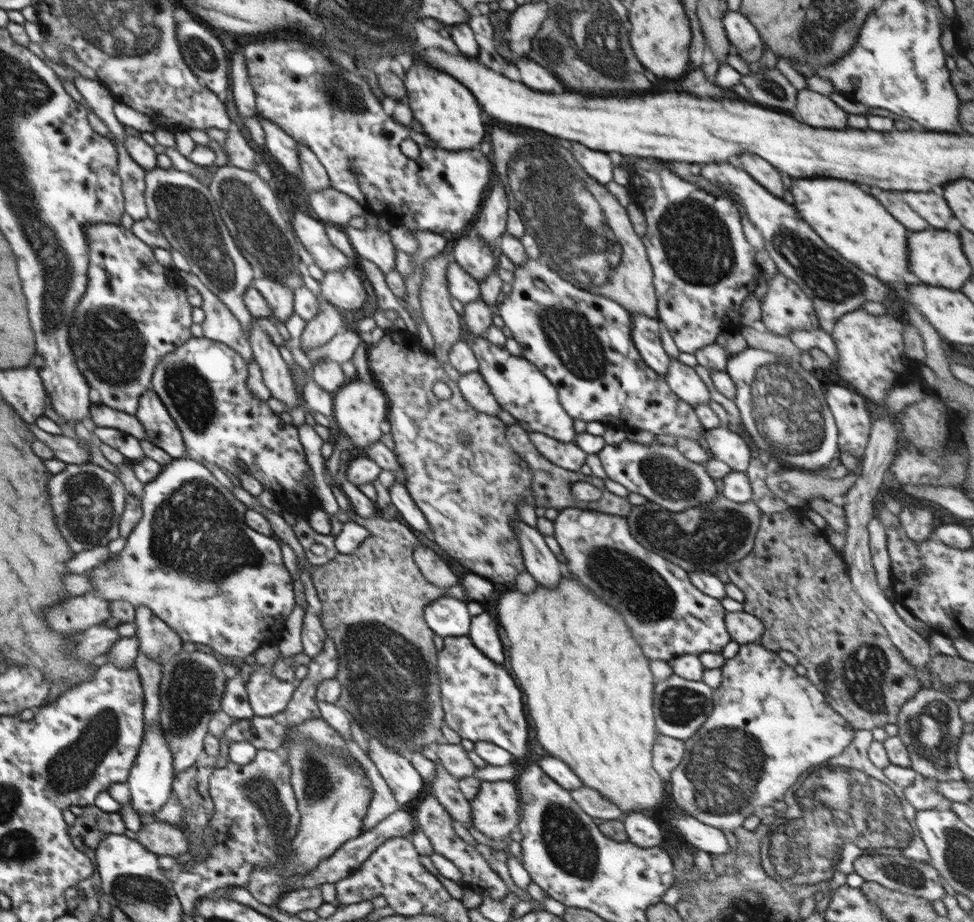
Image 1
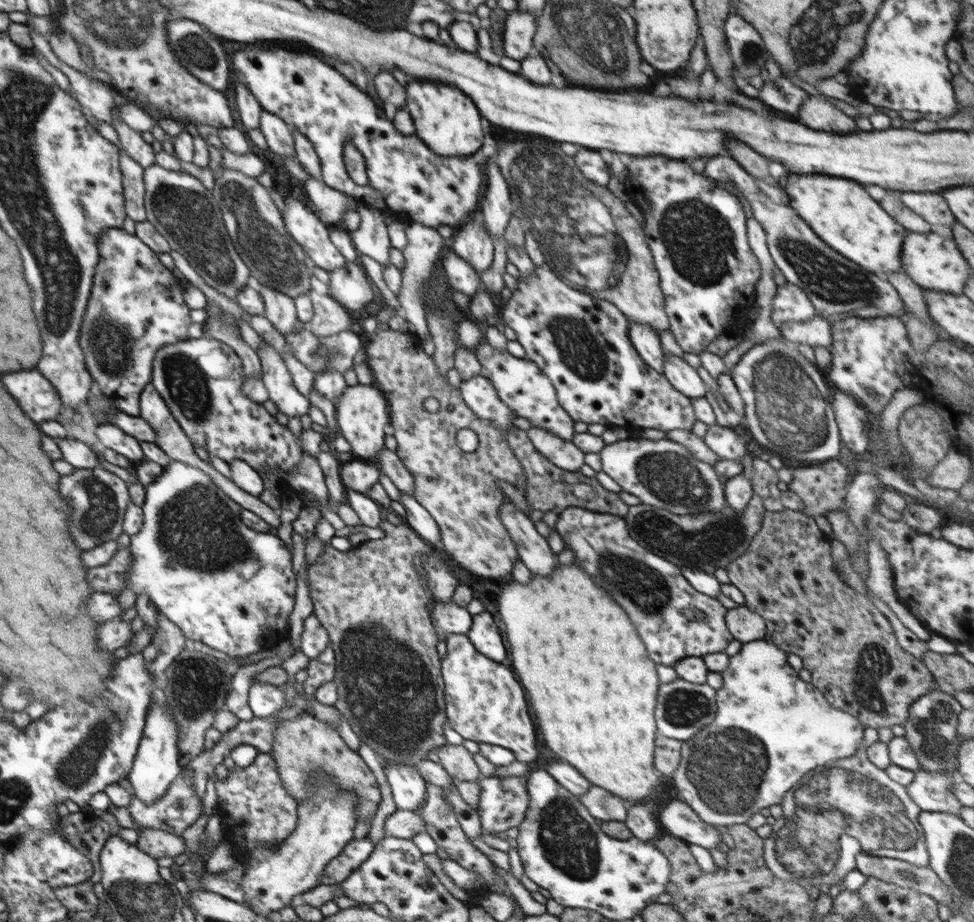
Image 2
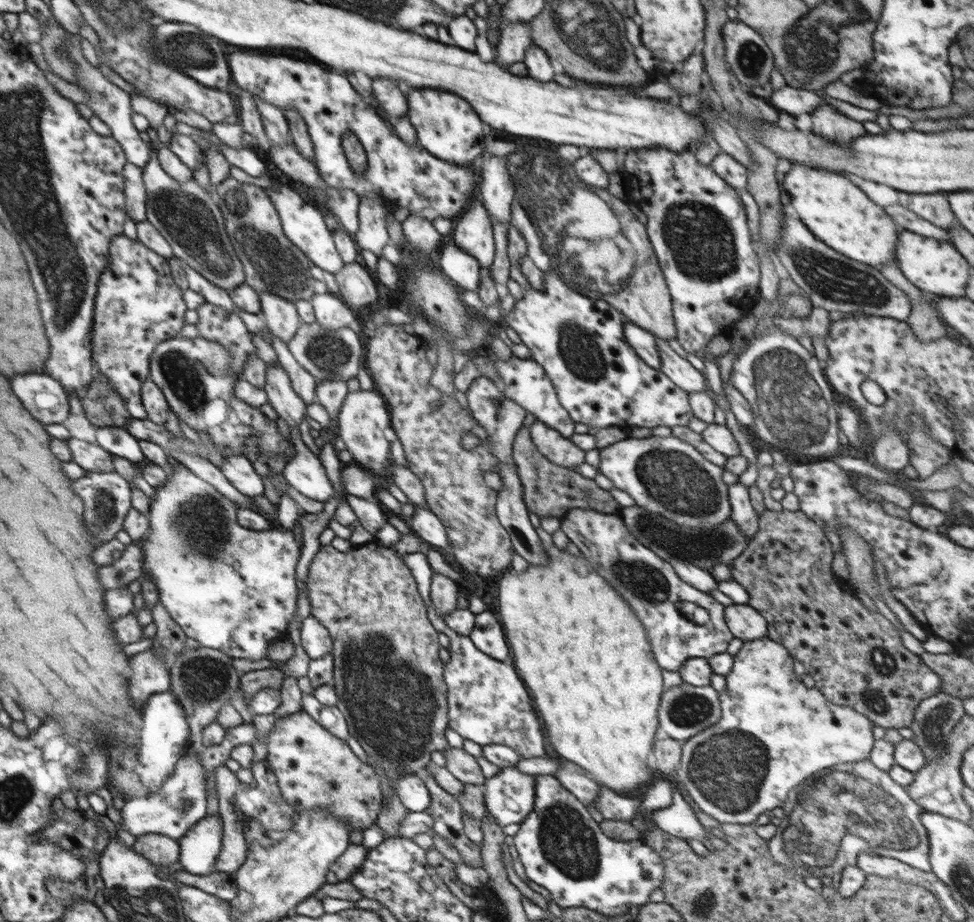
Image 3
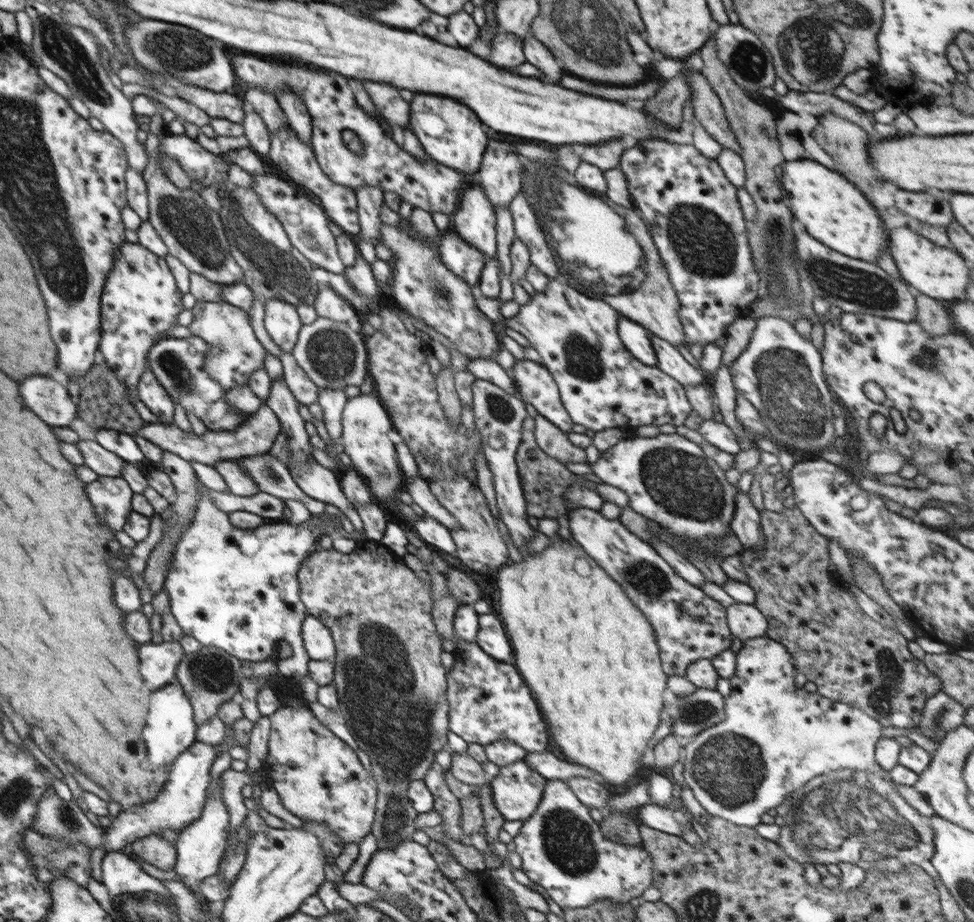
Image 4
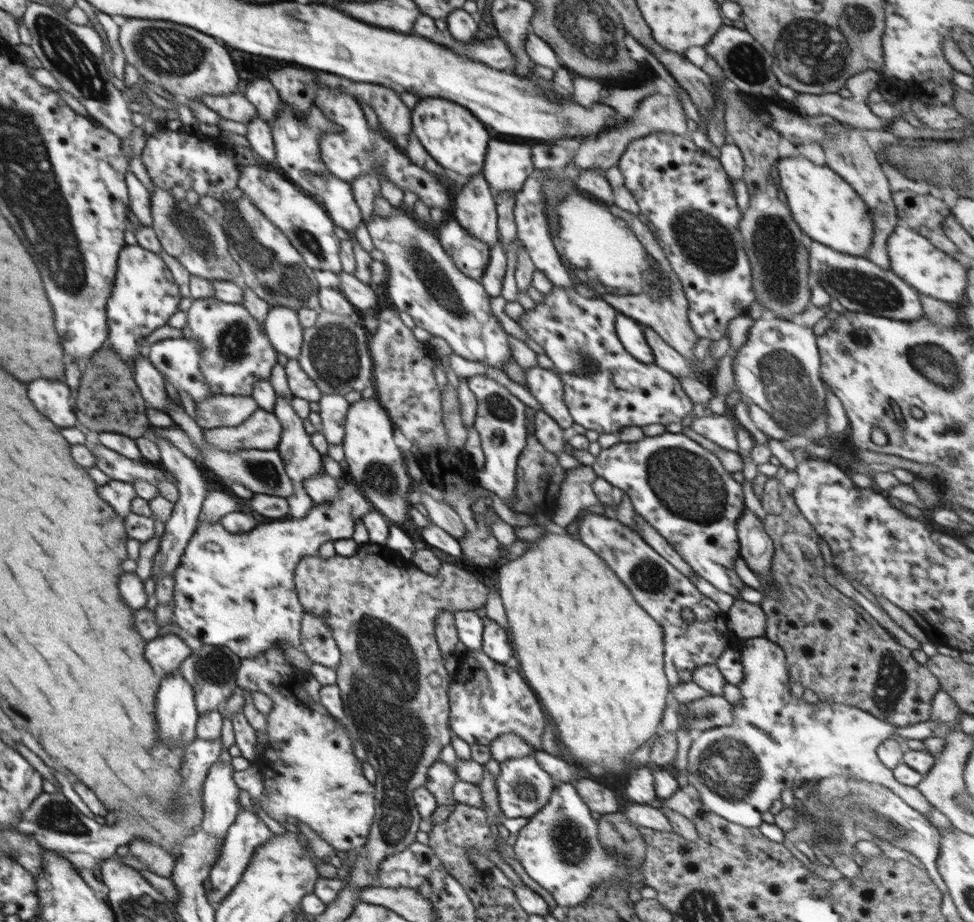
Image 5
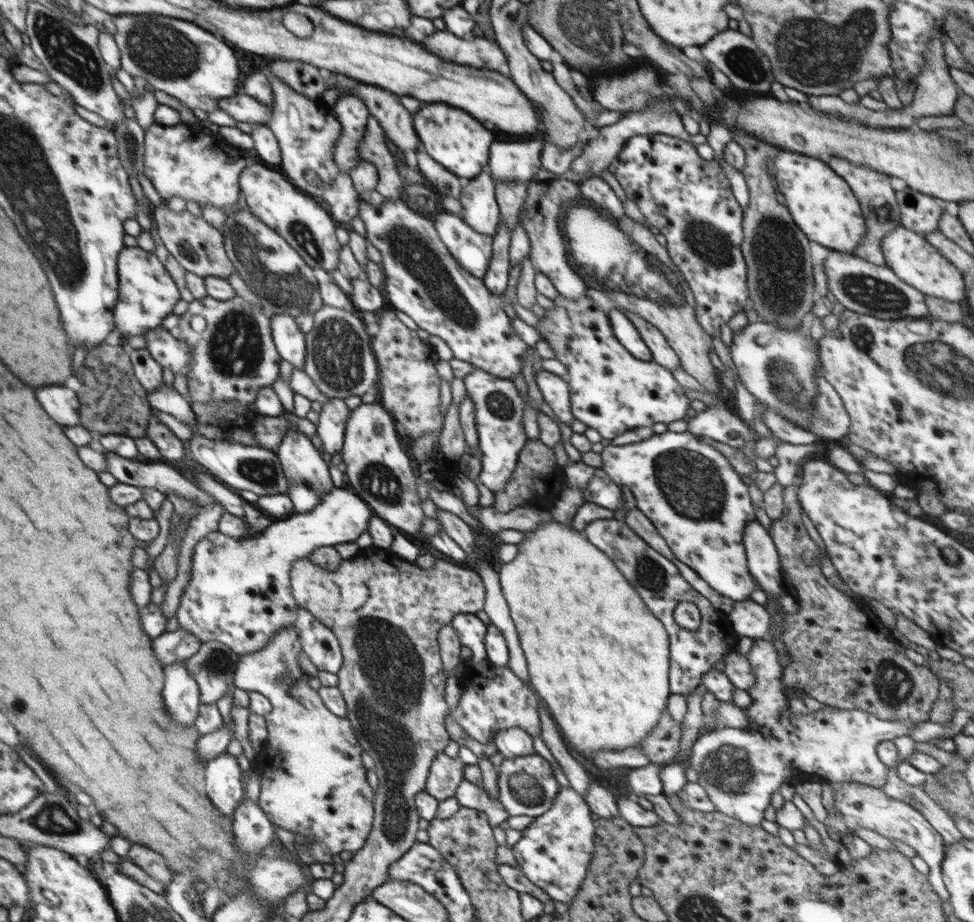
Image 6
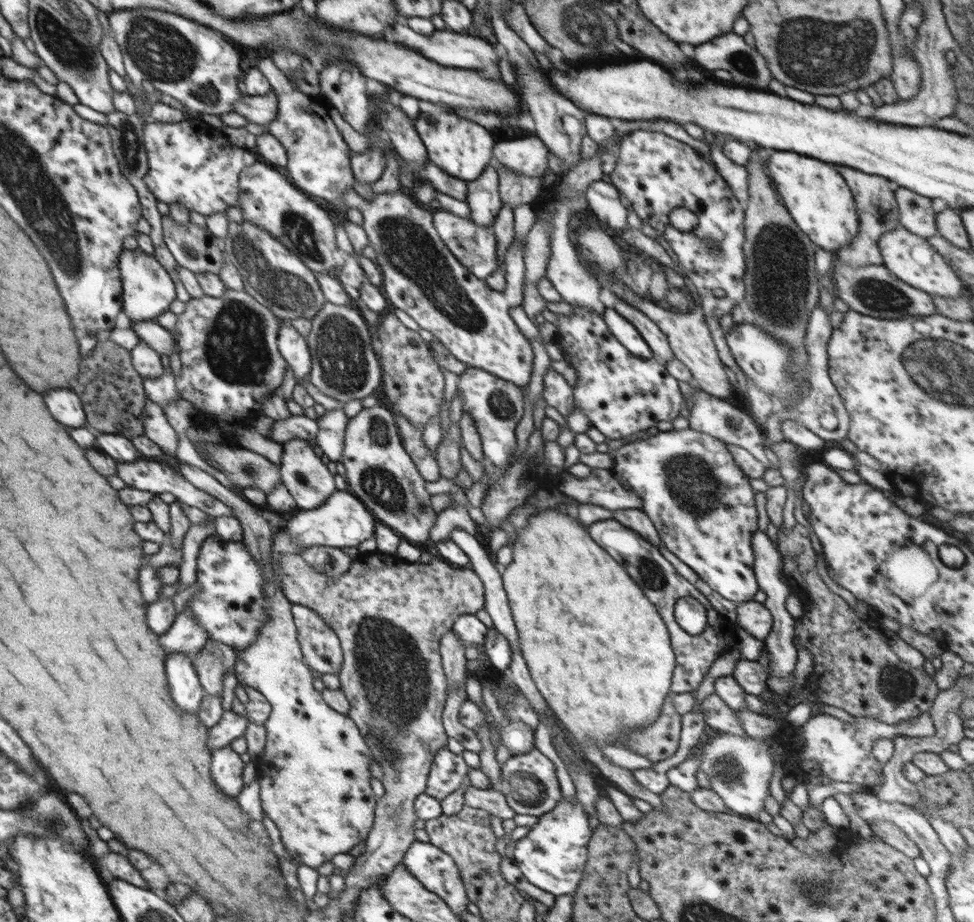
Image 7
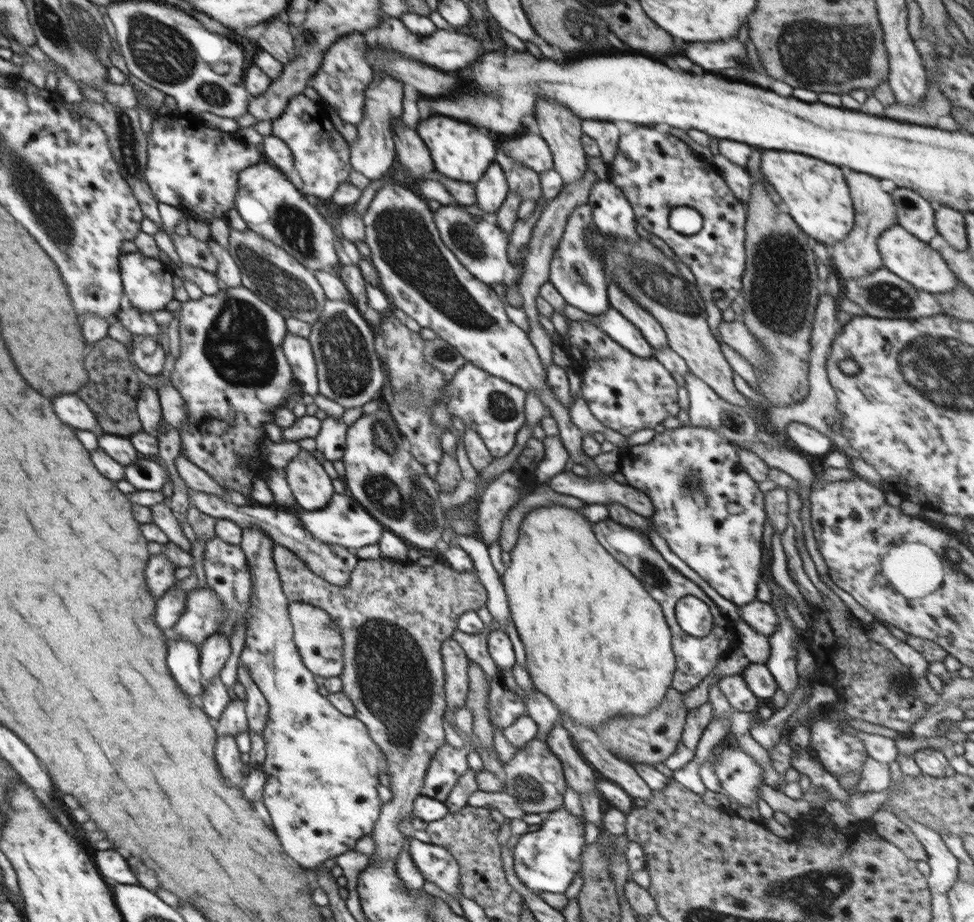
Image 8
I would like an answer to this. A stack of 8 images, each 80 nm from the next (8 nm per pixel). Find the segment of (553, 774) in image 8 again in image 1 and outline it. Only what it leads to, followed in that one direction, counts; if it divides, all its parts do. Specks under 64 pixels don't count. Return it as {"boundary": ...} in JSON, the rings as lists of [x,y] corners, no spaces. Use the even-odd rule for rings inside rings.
{"boundary":[[[515,780],[496,782],[481,781],[481,787],[474,800],[470,800],[473,810],[474,827],[484,836],[493,840],[503,840],[519,825],[523,812],[519,788]]]}

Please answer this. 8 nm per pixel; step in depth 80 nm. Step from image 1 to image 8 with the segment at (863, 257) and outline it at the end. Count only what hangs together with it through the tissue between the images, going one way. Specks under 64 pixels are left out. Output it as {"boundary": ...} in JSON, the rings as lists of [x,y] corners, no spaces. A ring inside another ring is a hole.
{"boundary":[[[762,150],[760,170],[779,204],[805,234],[815,238],[818,243],[832,246],[853,229],[853,201],[838,166],[796,152]]]}

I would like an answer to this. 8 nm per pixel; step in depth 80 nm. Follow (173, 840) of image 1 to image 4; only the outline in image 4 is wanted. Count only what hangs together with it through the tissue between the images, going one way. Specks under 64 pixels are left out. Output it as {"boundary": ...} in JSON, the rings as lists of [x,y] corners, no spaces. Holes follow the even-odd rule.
{"boundary":[[[158,834],[135,840],[132,843],[132,852],[137,858],[141,858],[160,870],[173,869],[177,861],[177,850],[174,848],[174,843],[164,840]]]}

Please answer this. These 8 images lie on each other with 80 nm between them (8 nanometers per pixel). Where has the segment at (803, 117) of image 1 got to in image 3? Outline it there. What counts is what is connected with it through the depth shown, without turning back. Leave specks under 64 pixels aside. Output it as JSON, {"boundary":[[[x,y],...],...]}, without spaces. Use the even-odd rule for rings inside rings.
{"boundary":[[[824,106],[812,112],[812,132],[838,144],[850,144],[862,134],[866,134],[864,126],[844,114],[838,114],[836,110]]]}

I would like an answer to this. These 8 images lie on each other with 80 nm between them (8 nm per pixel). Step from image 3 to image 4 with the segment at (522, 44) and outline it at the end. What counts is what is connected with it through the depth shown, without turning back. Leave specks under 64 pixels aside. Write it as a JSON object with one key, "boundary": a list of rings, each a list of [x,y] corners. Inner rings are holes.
{"boundary":[[[499,31],[489,44],[491,52],[486,60],[500,68],[519,66],[526,61],[523,53],[524,40],[525,38],[519,38],[511,32]]]}

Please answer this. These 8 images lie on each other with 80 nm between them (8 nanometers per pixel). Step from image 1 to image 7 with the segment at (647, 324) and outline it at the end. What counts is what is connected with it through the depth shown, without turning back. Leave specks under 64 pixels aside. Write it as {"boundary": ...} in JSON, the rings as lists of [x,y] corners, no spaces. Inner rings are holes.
{"boundary":[[[610,307],[602,313],[604,322],[608,325],[614,338],[618,339],[633,355],[643,359],[652,359],[654,354],[648,343],[640,336],[636,327],[626,320],[617,310]]]}

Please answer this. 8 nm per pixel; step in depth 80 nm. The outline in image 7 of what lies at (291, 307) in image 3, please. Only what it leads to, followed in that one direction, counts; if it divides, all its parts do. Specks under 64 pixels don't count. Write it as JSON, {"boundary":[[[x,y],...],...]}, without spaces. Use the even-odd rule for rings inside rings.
{"boundary":[[[290,319],[281,320],[277,340],[280,354],[294,371],[297,382],[300,378],[306,378],[311,383],[310,373],[313,366],[307,339],[289,322]]]}

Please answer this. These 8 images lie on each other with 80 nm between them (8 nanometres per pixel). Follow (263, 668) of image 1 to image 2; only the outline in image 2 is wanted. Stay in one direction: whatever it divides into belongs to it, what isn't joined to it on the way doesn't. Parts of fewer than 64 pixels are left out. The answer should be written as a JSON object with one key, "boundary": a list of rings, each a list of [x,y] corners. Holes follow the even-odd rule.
{"boundary":[[[254,683],[249,689],[249,705],[253,716],[258,718],[270,717],[285,706],[285,693],[272,684]]]}

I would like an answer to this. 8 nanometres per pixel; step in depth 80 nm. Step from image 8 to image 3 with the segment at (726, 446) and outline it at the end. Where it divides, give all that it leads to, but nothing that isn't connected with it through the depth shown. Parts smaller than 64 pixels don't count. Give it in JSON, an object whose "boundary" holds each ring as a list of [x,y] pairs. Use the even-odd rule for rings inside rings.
{"boundary":[[[676,435],[666,437],[650,436],[617,441],[608,447],[599,449],[600,464],[597,470],[604,474],[616,488],[627,492],[640,508],[665,516],[677,526],[691,526],[699,532],[718,528],[724,521],[730,521],[731,504],[729,486],[724,483],[724,468],[710,462],[695,446],[684,442]]]}

